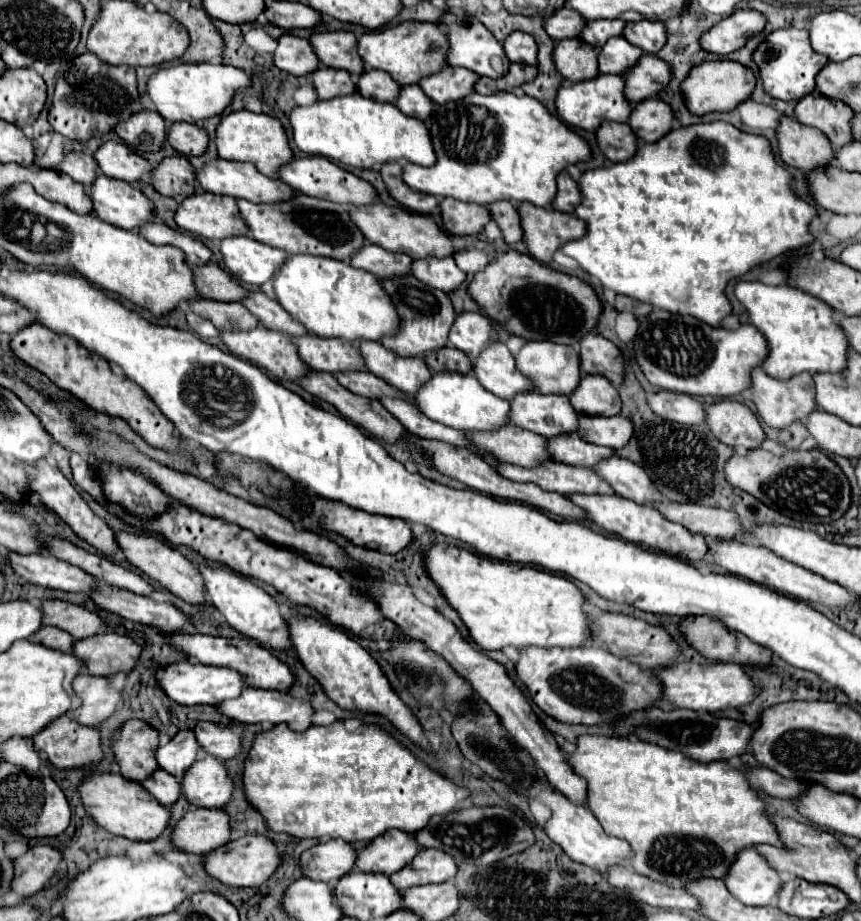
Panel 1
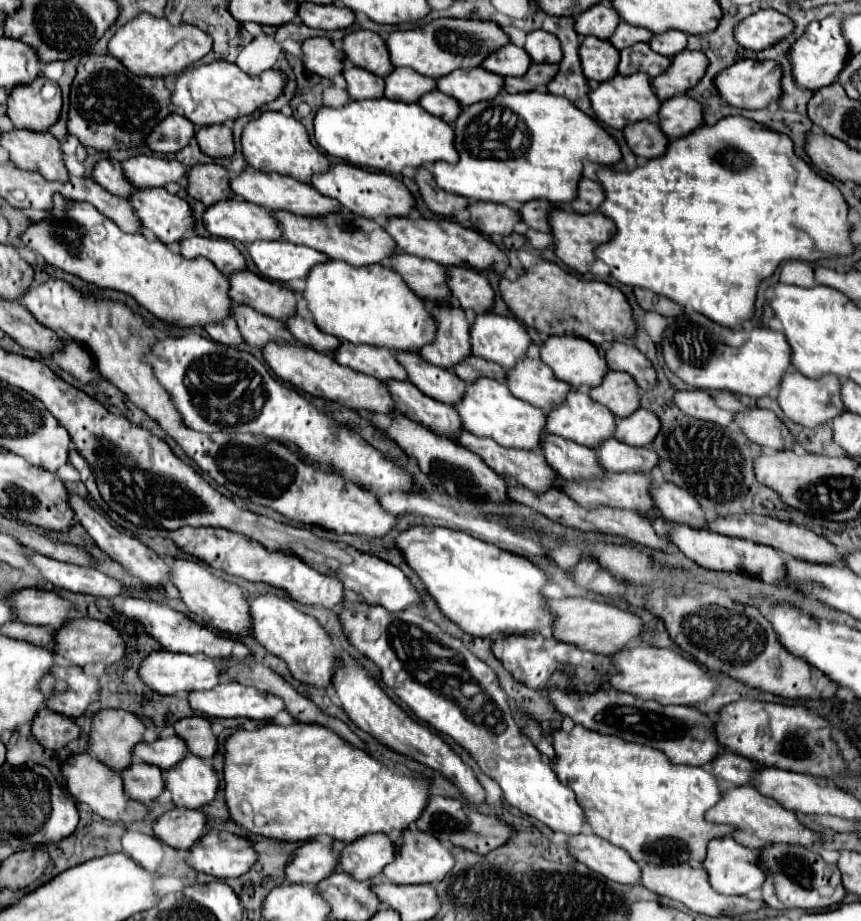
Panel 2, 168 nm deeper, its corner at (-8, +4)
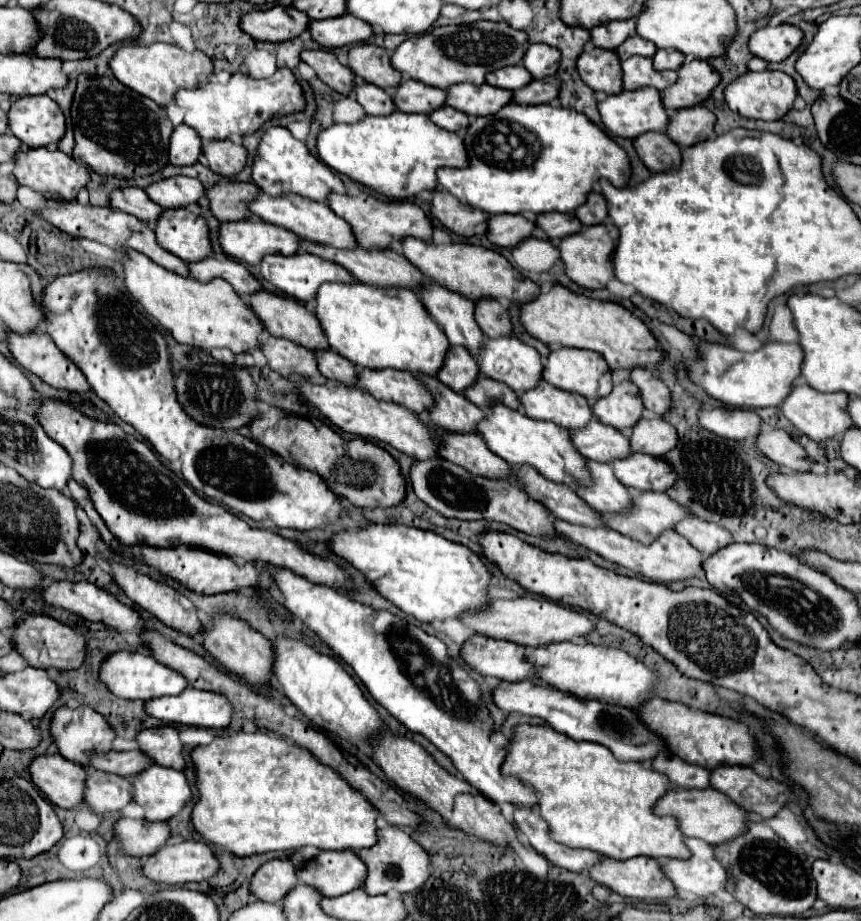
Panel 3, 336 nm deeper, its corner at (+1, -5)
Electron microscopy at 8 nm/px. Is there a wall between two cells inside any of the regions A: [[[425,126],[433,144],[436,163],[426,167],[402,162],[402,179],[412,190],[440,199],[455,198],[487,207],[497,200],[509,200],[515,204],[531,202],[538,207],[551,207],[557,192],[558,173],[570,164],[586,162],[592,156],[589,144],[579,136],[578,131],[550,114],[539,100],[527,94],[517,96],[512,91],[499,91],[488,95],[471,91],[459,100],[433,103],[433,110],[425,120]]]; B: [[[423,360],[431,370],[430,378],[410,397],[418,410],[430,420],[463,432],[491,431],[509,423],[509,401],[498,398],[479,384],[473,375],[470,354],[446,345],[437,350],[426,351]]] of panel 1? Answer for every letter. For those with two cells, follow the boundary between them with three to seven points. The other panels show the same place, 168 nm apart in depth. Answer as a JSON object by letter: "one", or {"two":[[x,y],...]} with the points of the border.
{"A":"one","B":{"two":[[431,372],[446,369],[459,373],[472,373]]}}

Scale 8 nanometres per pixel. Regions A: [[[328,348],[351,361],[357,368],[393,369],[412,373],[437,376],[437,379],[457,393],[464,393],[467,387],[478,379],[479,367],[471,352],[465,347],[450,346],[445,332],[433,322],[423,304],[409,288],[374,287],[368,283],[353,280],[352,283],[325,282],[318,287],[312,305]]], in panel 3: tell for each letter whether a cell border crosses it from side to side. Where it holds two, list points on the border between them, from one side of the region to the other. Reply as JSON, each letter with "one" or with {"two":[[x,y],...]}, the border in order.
{"A":{"two":[[449,345],[443,360],[436,375]]}}

